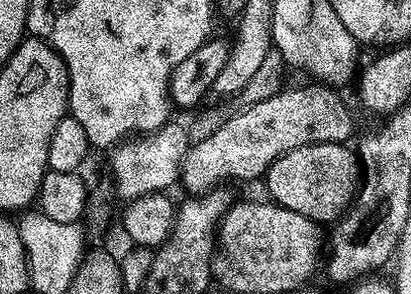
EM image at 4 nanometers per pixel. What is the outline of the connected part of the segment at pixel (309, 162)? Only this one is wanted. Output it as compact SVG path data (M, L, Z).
M342 144L298 146L279 156L266 173L268 192L276 204L305 215L321 226L331 225L348 211L362 184L362 165L357 153Z

